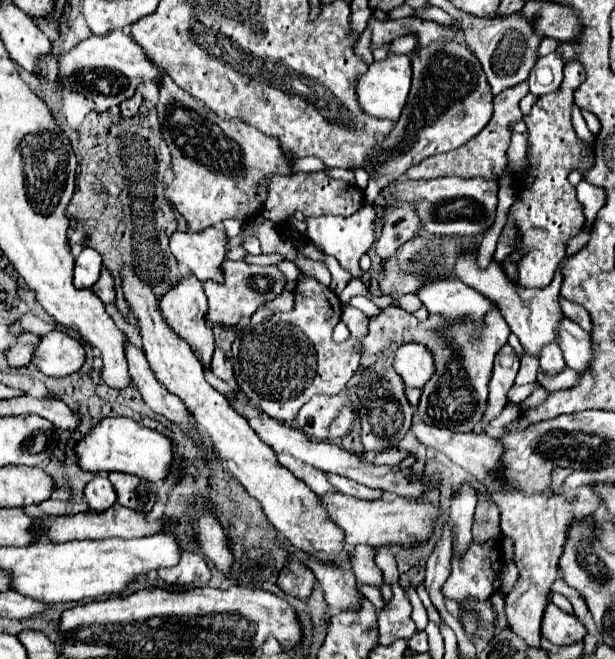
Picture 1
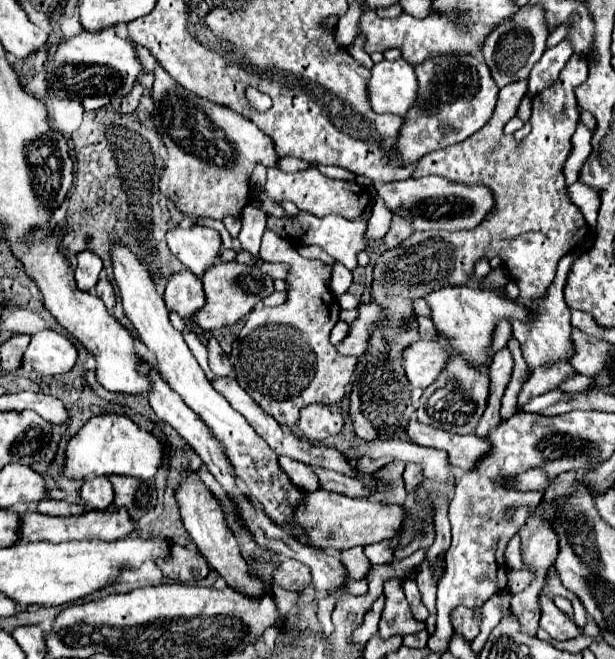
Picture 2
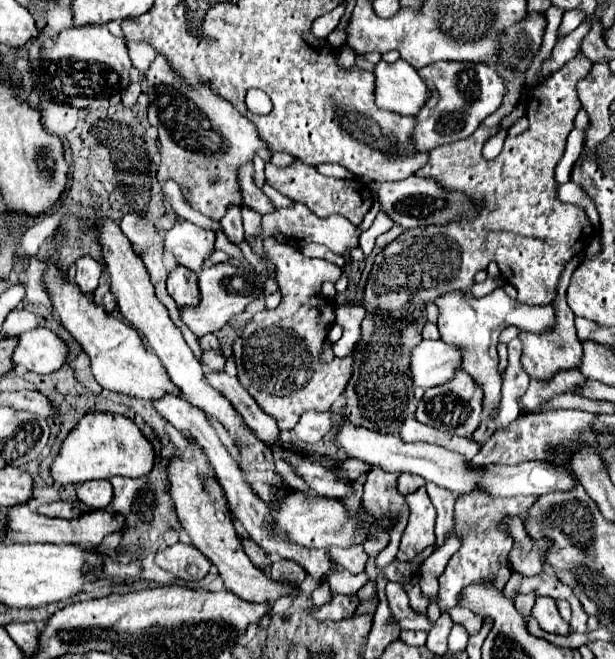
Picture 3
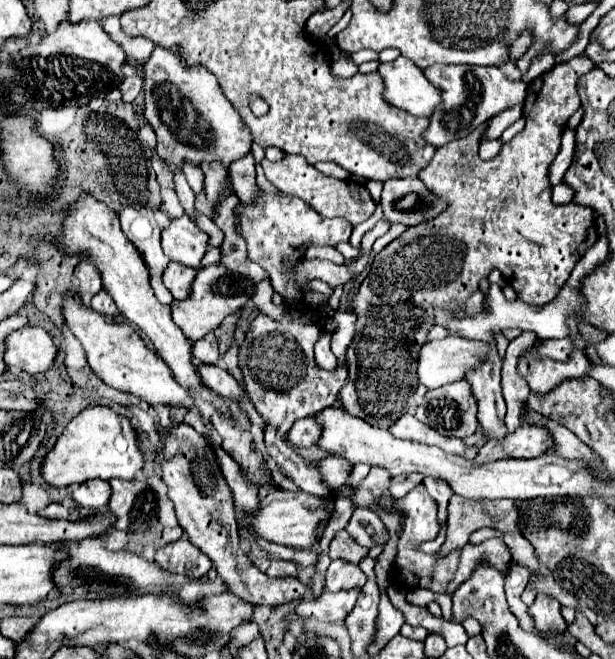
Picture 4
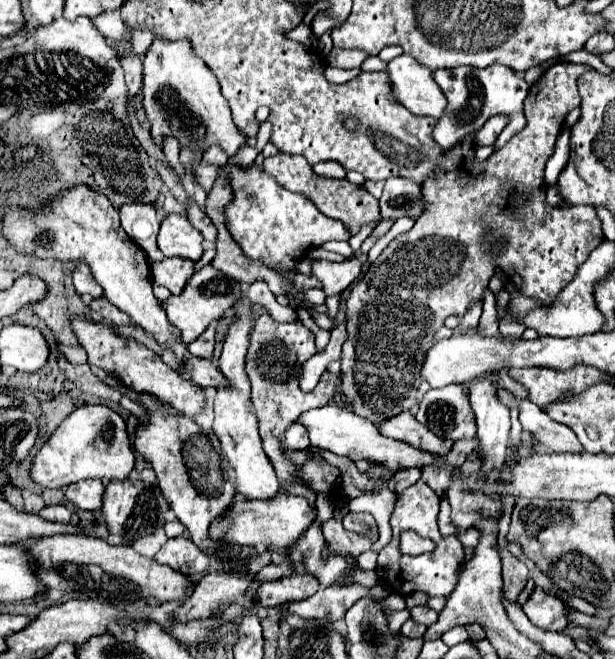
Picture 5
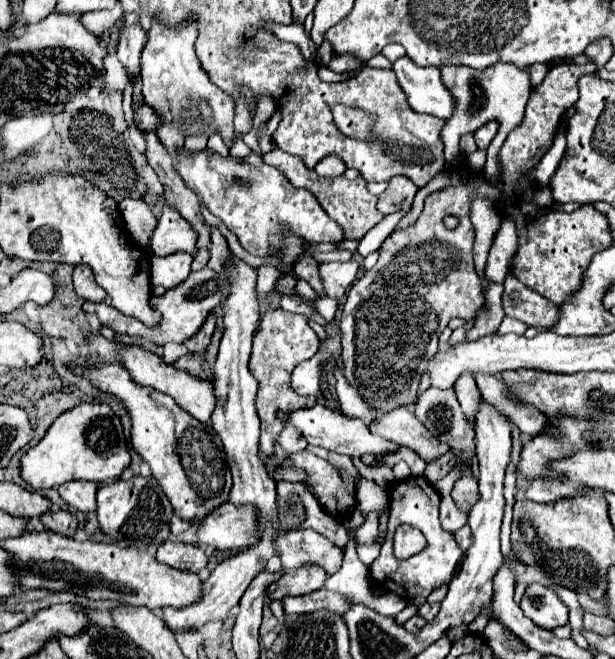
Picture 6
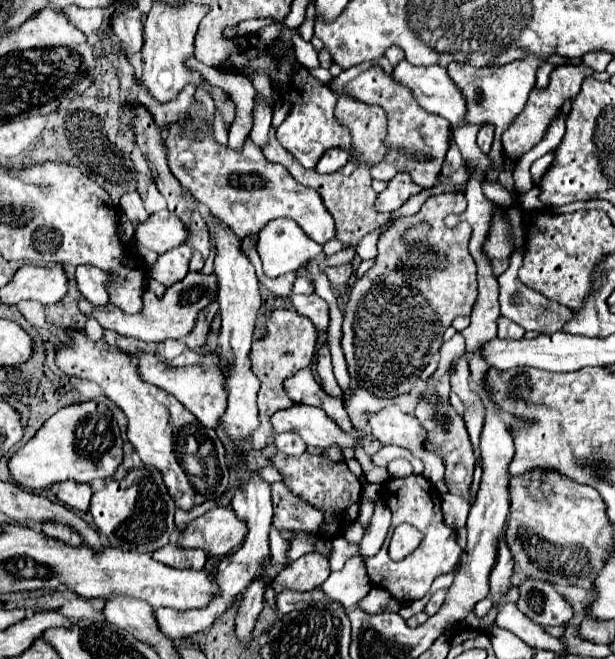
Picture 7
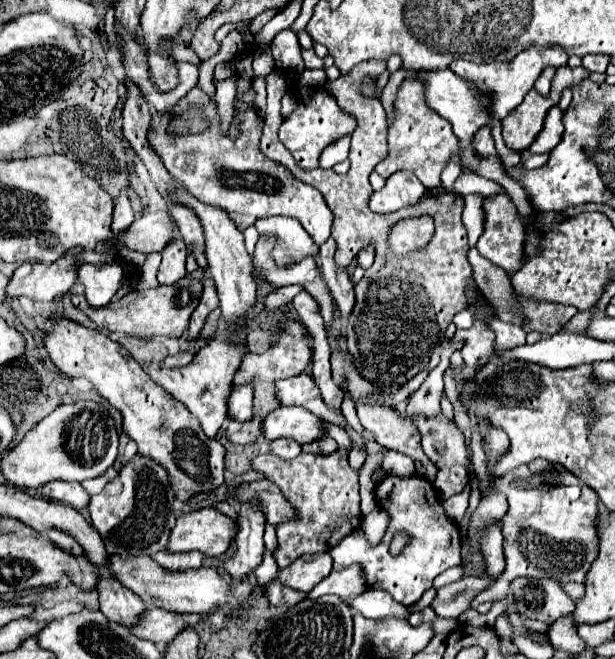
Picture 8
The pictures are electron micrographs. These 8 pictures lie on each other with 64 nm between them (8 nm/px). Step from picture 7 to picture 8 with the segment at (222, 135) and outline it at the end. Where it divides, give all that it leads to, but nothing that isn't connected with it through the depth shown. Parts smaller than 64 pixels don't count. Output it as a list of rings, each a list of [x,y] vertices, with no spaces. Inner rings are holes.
[[[235,73],[230,78],[218,81],[215,84],[216,93],[215,93],[215,103],[217,105],[218,114],[221,119],[221,133],[226,134],[230,122],[232,122],[232,108],[234,108],[234,100],[236,96],[236,80],[239,77]]]

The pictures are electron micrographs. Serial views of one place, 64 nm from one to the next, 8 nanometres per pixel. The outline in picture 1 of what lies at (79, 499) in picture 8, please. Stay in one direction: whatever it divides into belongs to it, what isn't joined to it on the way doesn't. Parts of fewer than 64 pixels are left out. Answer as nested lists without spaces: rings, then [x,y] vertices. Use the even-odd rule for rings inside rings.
[[[96,476],[94,480],[90,480],[84,486],[84,496],[86,496],[90,510],[94,510],[94,512],[104,512],[116,502],[116,492],[114,492],[110,480],[102,478],[102,476]]]

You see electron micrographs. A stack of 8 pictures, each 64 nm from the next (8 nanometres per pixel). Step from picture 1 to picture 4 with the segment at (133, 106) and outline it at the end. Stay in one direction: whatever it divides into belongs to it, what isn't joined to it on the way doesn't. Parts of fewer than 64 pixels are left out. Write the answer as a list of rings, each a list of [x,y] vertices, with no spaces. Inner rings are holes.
[[[134,70],[134,76],[126,76],[124,84],[122,84],[122,100],[124,102],[132,102],[138,92],[142,90],[142,74],[138,70]]]

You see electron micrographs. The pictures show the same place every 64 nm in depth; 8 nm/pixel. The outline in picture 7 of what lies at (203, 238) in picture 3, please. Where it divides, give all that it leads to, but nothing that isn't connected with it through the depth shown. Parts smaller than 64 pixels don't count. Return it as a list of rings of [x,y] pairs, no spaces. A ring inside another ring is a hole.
[[[162,210],[152,214],[146,222],[140,222],[132,240],[134,244],[142,244],[158,254],[164,254],[186,240],[186,228],[176,216],[172,216],[172,212]]]

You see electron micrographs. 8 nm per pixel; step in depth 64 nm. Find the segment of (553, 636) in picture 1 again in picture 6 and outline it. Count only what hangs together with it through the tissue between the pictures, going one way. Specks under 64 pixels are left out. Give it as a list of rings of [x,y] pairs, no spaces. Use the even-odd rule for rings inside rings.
[[[530,584],[524,592],[520,608],[534,624],[546,630],[568,624],[568,606],[544,584]]]

